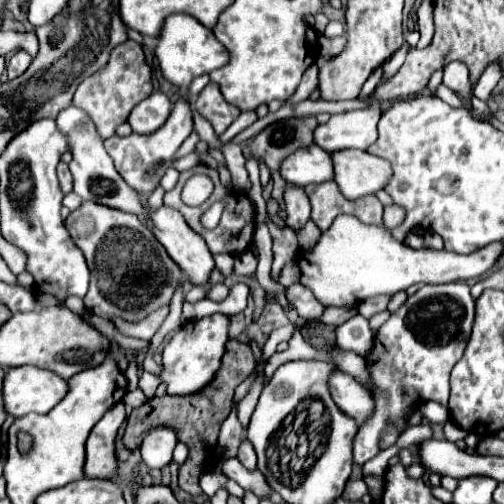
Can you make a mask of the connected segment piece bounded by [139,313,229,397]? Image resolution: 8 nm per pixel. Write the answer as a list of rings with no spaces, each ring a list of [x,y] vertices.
[[[213,313],[199,321],[185,323],[179,331],[175,331],[171,341],[163,349],[163,371],[159,375],[143,371],[139,379],[139,387],[143,389],[143,393],[151,397],[161,383],[167,385],[169,395],[199,393],[205,385],[209,385],[209,381],[213,381],[213,377],[217,375],[217,369],[221,367],[225,343],[229,341],[227,327],[229,327],[229,317],[221,313]]]

